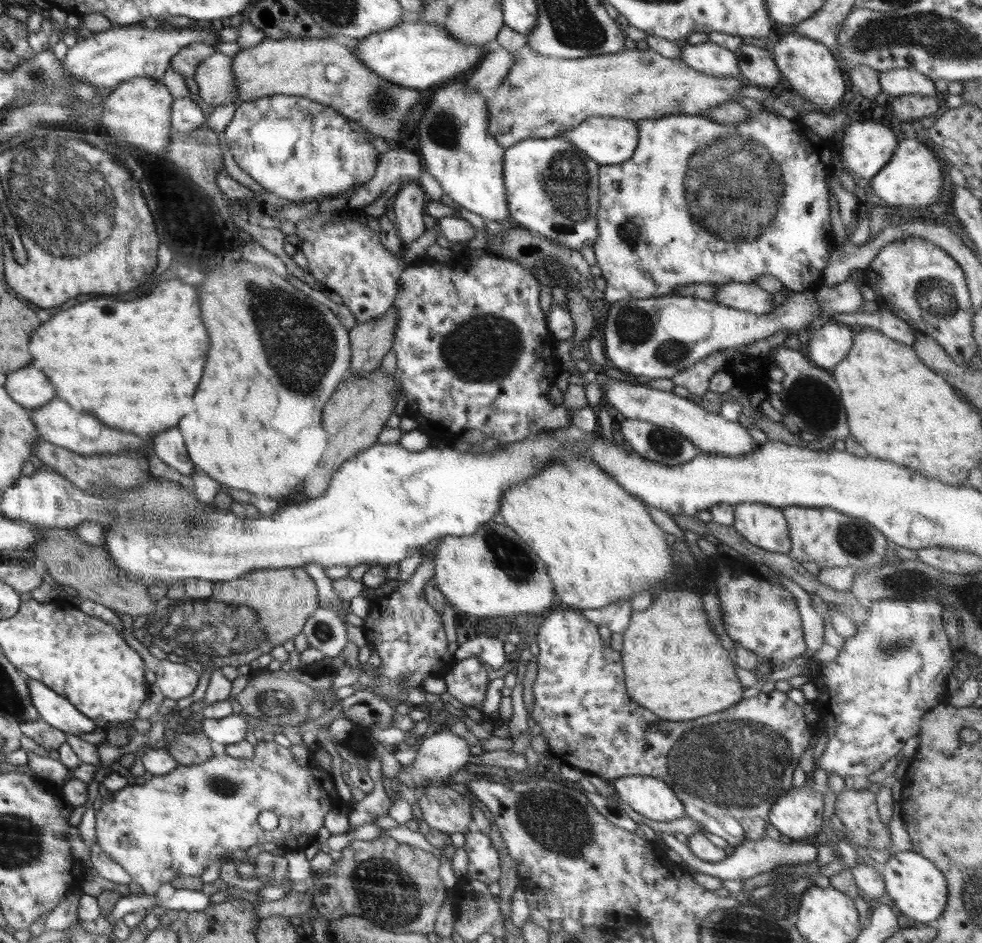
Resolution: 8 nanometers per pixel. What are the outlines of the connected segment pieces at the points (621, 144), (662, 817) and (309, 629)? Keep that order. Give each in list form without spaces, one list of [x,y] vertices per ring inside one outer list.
[[[592,117],[563,132],[563,137],[585,152],[600,165],[627,161],[638,146],[638,127],[635,122],[621,117]]]
[[[625,776],[617,778],[611,785],[626,804],[647,819],[669,822],[687,813],[674,792],[659,778]]]
[[[319,606],[303,624],[302,634],[306,635],[309,646],[320,650],[326,657],[339,656],[348,644],[346,625],[332,610]]]

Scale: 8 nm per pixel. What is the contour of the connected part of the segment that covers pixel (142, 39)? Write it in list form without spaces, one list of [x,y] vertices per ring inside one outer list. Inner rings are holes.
[[[143,24],[112,26],[111,29],[80,39],[76,45],[68,49],[61,63],[71,76],[97,88],[115,87],[121,82],[138,77],[161,80],[169,68],[169,62],[185,46],[192,45],[193,42],[210,43],[215,46],[215,40],[221,41],[218,35],[221,24],[199,24],[175,30],[149,29]]]

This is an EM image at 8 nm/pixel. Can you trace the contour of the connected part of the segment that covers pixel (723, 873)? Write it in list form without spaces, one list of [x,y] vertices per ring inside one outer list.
[[[660,833],[657,837],[662,839],[669,848],[674,850],[674,852],[682,858],[684,864],[688,864],[688,866],[695,871],[717,877],[720,880],[745,880],[761,873],[772,871],[782,864],[787,864],[788,866],[808,864],[817,860],[818,857],[818,851],[816,850],[817,843],[814,840],[802,840],[802,842],[798,844],[798,842],[793,843],[785,839],[774,841],[766,837],[762,838],[762,840],[758,840],[758,842],[745,840],[742,844],[735,846],[735,852],[730,857],[720,862],[710,863],[694,856],[688,846],[681,844],[673,835]]]

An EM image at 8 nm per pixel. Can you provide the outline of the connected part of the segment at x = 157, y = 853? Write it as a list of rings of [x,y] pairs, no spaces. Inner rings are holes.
[[[258,741],[256,746],[254,747],[254,754],[252,758],[236,758],[230,755],[220,755],[212,756],[210,757],[206,762],[203,762],[202,764],[198,765],[190,765],[190,766],[178,766],[172,772],[163,774],[163,775],[153,775],[153,777],[146,781],[145,784],[137,785],[134,783],[129,783],[126,787],[124,787],[122,790],[118,790],[118,792],[114,793],[114,798],[110,800],[110,802],[106,802],[106,804],[103,804],[102,808],[98,810],[98,813],[96,813],[96,836],[98,837],[97,843],[102,847],[102,850],[108,854],[110,859],[113,859],[114,862],[118,862],[118,865],[121,865],[124,867],[124,870],[126,870],[126,873],[130,875],[130,878],[135,884],[140,884],[142,887],[142,890],[145,893],[148,894],[155,894],[158,888],[162,886],[162,884],[166,884],[166,882],[173,881],[175,878],[178,877],[184,877],[184,876],[201,876],[204,873],[204,870],[208,868],[210,865],[213,865],[218,862],[228,862],[228,860],[231,859],[232,854],[238,850],[238,849],[248,849],[250,846],[261,846],[264,842],[274,842],[278,847],[280,847],[282,850],[292,850],[292,851],[299,851],[302,849],[306,849],[308,845],[312,845],[313,841],[316,837],[316,834],[319,832],[320,828],[324,827],[324,818],[326,818],[326,814],[330,812],[330,810],[335,810],[339,806],[343,806],[342,799],[340,798],[338,791],[336,789],[336,785],[334,784],[334,777],[332,777],[334,774],[331,771],[324,771],[322,768],[320,768],[320,763],[316,764],[316,766],[311,766],[309,764],[293,764],[292,763],[292,757],[286,750],[284,746],[281,746],[278,743],[275,743],[274,741]],[[263,811],[273,811],[274,814],[278,817],[278,821],[280,821],[280,824],[278,824],[277,828],[274,828],[274,830],[264,830],[262,826],[258,823],[258,816],[260,816],[260,813]]]

